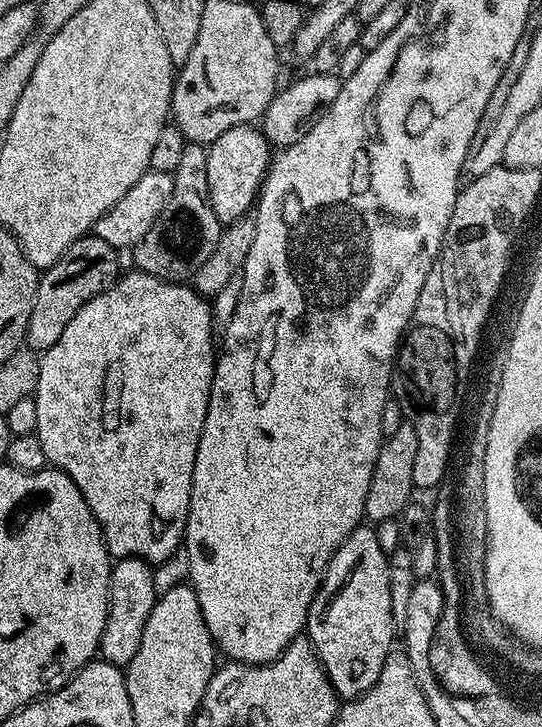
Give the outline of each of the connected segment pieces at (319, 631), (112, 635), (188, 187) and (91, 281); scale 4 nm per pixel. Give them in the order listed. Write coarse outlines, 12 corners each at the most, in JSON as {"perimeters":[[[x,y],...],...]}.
{"perimeters":[[[356,528],[330,558],[306,634],[337,697],[393,651],[389,553]],[[113,563],[99,655],[127,669],[158,595],[153,565]],[[189,142],[174,190],[132,249],[139,271],[188,282],[218,246],[205,145]],[[95,234],[43,269],[24,335],[37,354],[120,275]]]}

